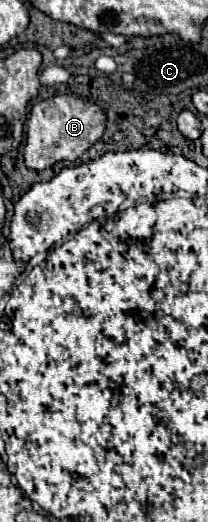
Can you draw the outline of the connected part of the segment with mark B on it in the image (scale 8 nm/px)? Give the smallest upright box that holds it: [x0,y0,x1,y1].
[25,95,105,169]

